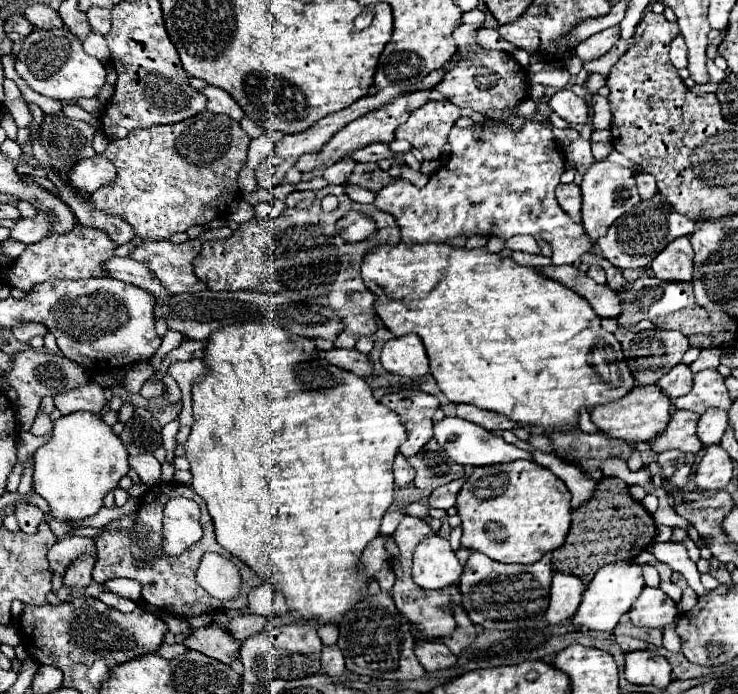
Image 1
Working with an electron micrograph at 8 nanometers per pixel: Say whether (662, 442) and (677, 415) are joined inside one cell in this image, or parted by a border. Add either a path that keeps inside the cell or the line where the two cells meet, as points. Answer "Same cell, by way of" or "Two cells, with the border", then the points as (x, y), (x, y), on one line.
Same cell, by way of (672, 429)

